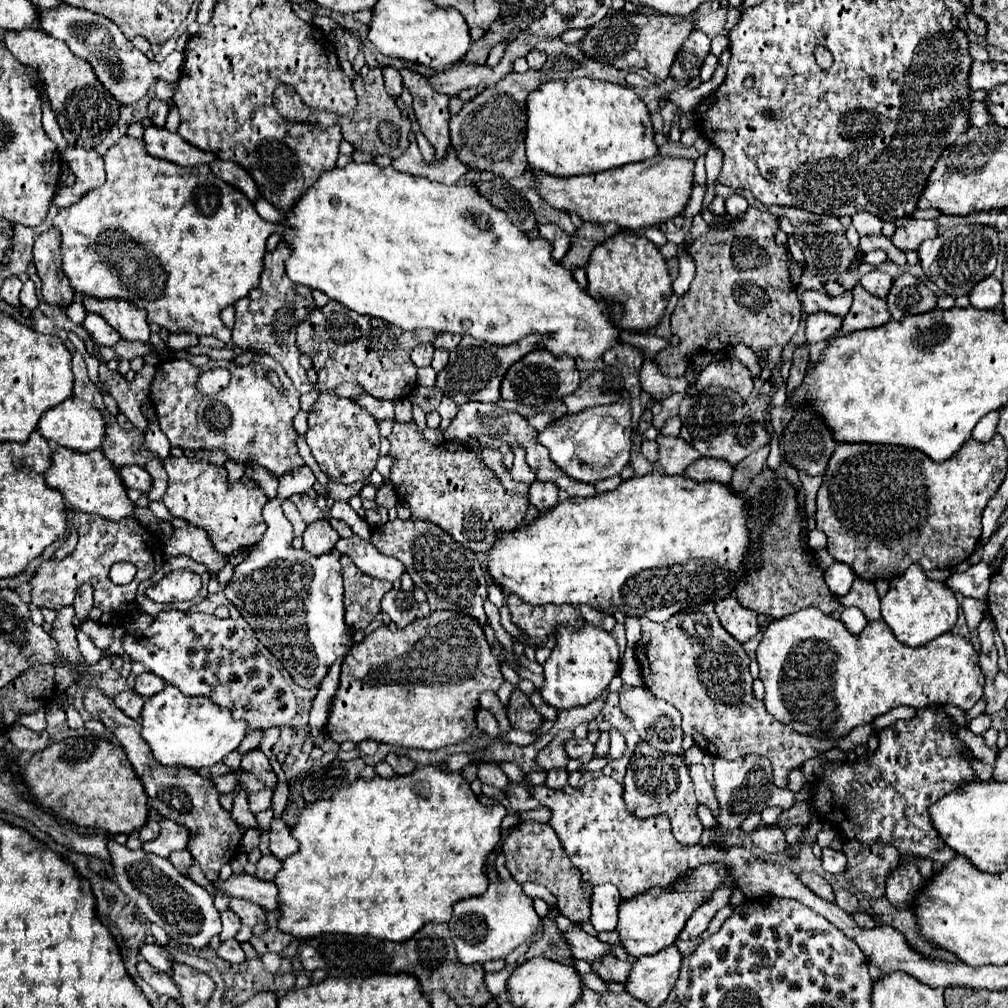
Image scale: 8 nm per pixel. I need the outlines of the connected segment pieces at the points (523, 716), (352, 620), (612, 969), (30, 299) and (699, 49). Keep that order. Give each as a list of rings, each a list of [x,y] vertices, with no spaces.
[[[521,690],[511,692],[509,704],[507,704],[507,718],[513,728],[523,732],[535,732],[545,722],[545,718],[529,702],[529,696],[523,694]]]
[[[341,556],[345,582],[345,624],[353,630],[365,630],[381,610],[381,598],[393,588],[387,580],[371,578],[357,570],[349,556]]]
[[[605,954],[601,960],[591,962],[591,970],[605,982],[625,982],[629,974],[629,962],[621,962],[615,954]]]
[[[27,280],[27,282],[23,284],[23,290],[21,290],[21,294],[19,294],[19,300],[21,300],[21,304],[23,304],[23,306],[25,306],[29,312],[37,308],[35,286],[33,286],[33,282],[31,282],[31,280]]]
[[[693,28],[689,38],[681,44],[677,58],[671,66],[671,76],[673,78],[685,78],[691,80],[695,76],[699,76],[699,68],[705,60],[705,56],[709,54],[709,38],[699,30]]]

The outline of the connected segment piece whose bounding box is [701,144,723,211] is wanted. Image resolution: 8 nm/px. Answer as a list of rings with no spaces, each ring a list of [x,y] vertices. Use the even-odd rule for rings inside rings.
[[[713,144],[710,145],[705,157],[705,169],[707,175],[707,192],[704,196],[702,209],[704,211],[708,208],[713,198],[716,196],[715,183],[721,171],[723,163],[723,153]]]

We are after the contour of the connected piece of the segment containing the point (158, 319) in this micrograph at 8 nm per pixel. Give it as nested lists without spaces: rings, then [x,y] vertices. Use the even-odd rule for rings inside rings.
[[[129,136],[119,138],[119,142],[107,150],[103,160],[105,160],[107,182],[101,188],[85,194],[79,204],[73,204],[69,208],[61,208],[59,214],[53,220],[53,226],[59,228],[59,232],[63,236],[63,240],[61,240],[63,272],[69,278],[73,292],[77,296],[89,294],[89,296],[97,296],[97,298],[123,298],[123,300],[129,300],[129,302],[133,302],[137,306],[143,306],[147,310],[147,320],[149,322],[155,322],[157,326],[169,330],[171,334],[189,332],[189,334],[195,334],[195,336],[215,336],[215,338],[219,338],[223,342],[229,342],[231,340],[231,330],[225,328],[219,314],[221,314],[223,308],[227,308],[227,306],[235,304],[237,300],[245,298],[249,294],[249,290],[259,284],[261,264],[263,264],[263,256],[265,256],[265,242],[273,232],[277,232],[277,226],[273,222],[263,220],[255,212],[251,200],[247,200],[245,194],[237,192],[237,188],[233,188],[231,184],[225,184],[221,178],[213,176],[213,172],[209,172],[209,166],[183,168],[183,166],[177,166],[177,164],[173,164],[169,160],[157,160],[157,158],[153,158],[153,156],[149,156],[145,152],[145,146],[141,144],[141,140],[133,140]]]

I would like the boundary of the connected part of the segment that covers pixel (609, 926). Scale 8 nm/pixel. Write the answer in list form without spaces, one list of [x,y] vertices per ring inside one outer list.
[[[601,884],[591,894],[591,916],[589,922],[597,932],[613,932],[617,926],[617,908],[621,896],[613,884]]]

